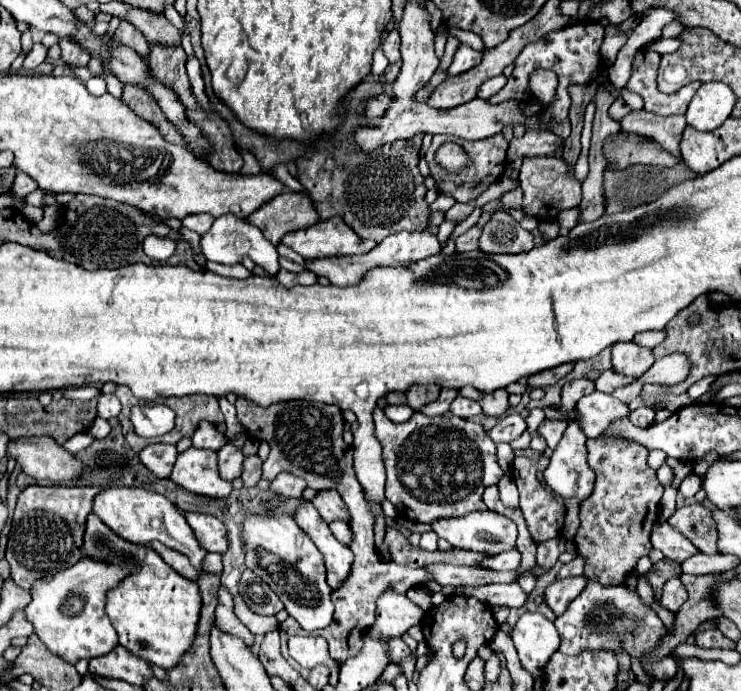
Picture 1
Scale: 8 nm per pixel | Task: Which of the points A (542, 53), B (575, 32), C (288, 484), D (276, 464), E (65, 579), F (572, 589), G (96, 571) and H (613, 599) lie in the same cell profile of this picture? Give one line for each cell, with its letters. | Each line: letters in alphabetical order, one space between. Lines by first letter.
A B
C
D
E G
F
H

